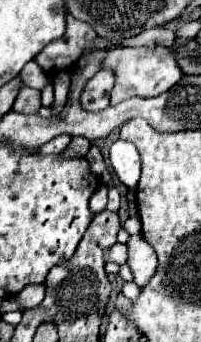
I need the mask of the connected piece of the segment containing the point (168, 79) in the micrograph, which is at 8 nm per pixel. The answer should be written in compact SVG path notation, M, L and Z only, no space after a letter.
M115 48L107 54L103 66L113 68L117 74L117 82L111 92L111 104L119 104L131 96L159 96L183 76L171 54L139 54L139 48Z

